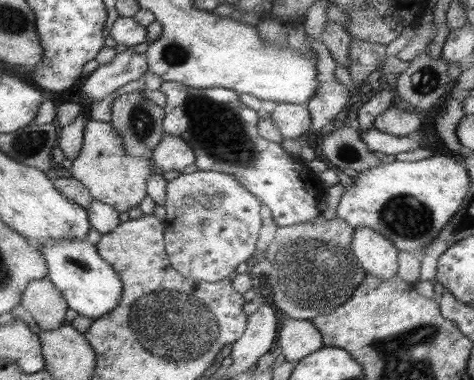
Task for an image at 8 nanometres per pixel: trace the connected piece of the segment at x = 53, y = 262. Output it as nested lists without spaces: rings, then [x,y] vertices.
[[[64,239],[62,241],[46,241],[39,251],[46,264],[46,277],[63,295],[66,305],[79,315],[98,319],[106,315],[118,305],[122,284],[116,272],[97,254],[95,246],[87,240]]]

